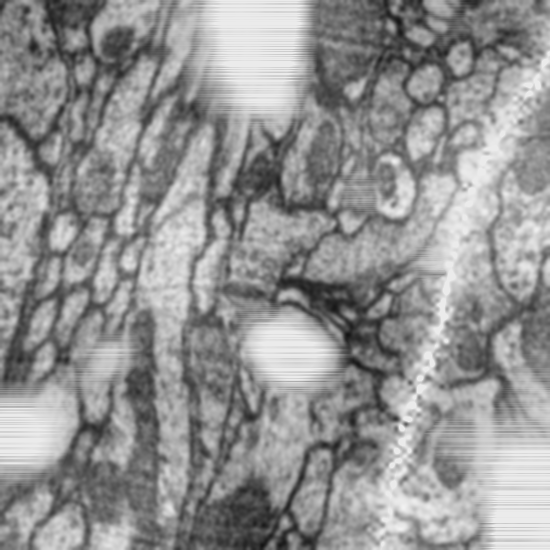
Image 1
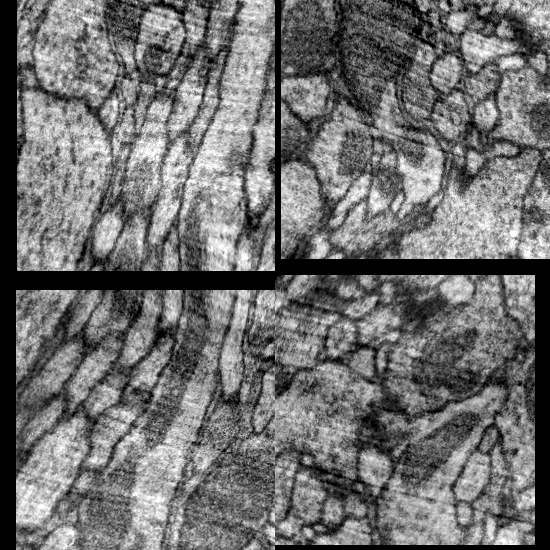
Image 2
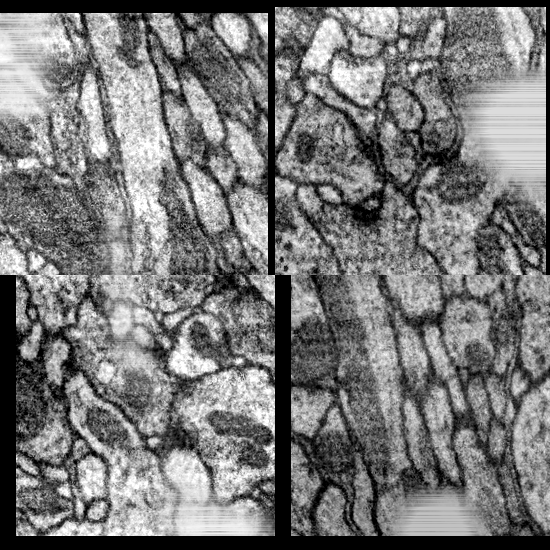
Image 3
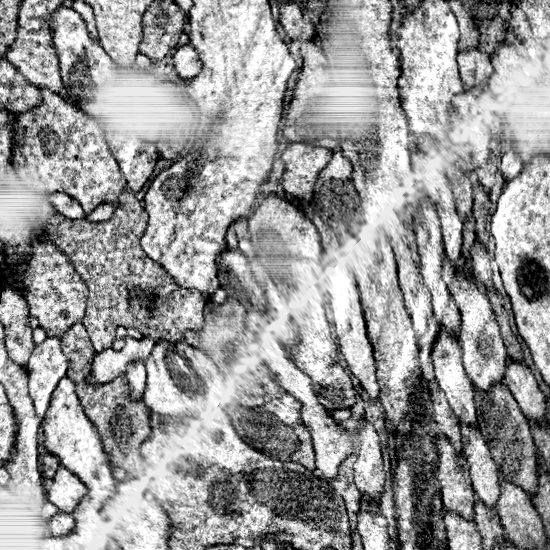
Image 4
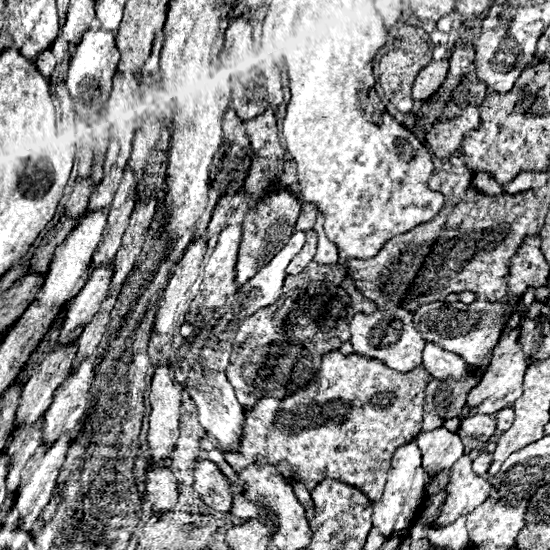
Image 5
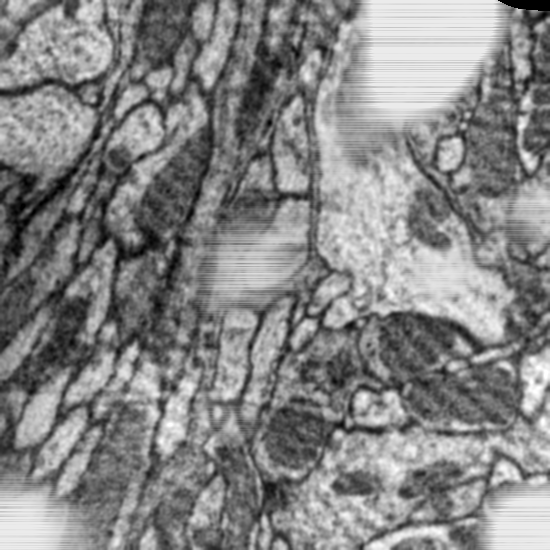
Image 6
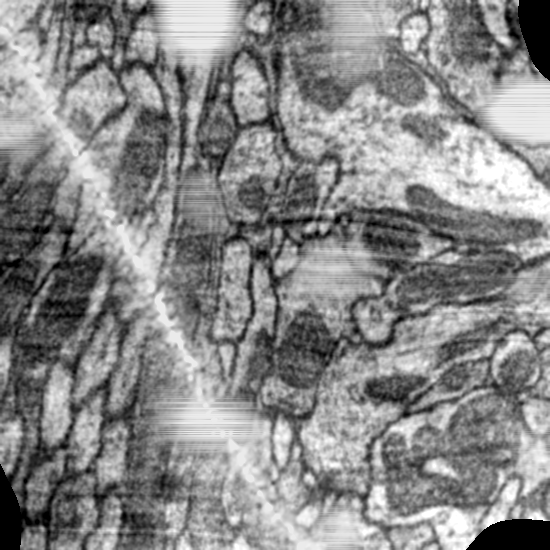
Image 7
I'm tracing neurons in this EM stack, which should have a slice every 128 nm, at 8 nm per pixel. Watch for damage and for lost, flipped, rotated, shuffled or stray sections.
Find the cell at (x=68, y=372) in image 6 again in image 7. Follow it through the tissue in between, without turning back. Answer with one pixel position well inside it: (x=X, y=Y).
(x=58, y=412)

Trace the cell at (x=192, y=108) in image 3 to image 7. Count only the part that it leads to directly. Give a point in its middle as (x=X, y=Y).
(x=74, y=515)

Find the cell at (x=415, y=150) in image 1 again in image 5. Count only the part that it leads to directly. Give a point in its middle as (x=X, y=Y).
(x=443, y=120)

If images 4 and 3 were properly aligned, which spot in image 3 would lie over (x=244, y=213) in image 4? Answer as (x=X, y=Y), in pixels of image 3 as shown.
(x=514, y=208)

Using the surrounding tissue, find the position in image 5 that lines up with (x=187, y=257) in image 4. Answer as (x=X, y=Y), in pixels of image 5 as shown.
(x=372, y=228)

